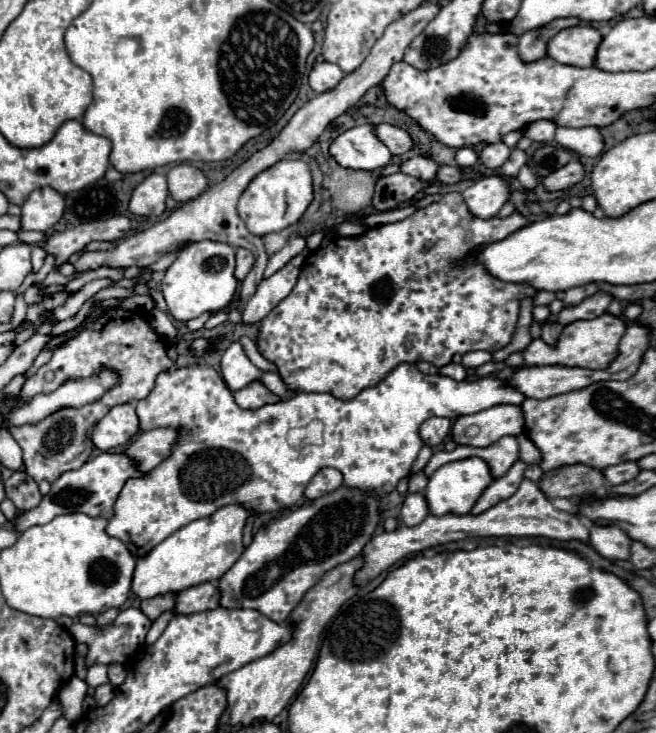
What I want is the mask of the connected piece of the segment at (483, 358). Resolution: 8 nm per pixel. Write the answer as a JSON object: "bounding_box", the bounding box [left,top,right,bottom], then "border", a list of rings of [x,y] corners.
{"bounding_box":[462,351,492,369],"border":[[[472,351],[472,353],[466,353],[466,355],[462,357],[462,365],[464,365],[466,369],[476,369],[476,367],[488,363],[490,359],[492,359],[492,355],[486,353],[486,351]]]}

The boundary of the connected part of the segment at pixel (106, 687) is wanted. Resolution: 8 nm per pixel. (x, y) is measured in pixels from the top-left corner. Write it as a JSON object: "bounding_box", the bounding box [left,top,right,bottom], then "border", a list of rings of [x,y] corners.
{"bounding_box":[94,683,114,706],"border":[[[110,683],[98,686],[95,689],[94,699],[97,706],[104,706],[114,698],[114,687]]]}

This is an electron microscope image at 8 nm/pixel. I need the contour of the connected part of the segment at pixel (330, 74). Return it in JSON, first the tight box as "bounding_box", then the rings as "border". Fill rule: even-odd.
{"bounding_box":[310,61,344,93],"border":[[[326,61],[316,63],[314,69],[310,71],[310,87],[316,93],[324,93],[324,91],[330,91],[332,87],[336,87],[342,77],[344,77],[344,73],[338,65],[332,65]]]}

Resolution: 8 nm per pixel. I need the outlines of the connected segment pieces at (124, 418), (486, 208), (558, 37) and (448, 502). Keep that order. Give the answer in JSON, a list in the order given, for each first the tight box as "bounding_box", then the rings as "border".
[{"bounding_box":[92,403,140,451],"border":[[[130,403],[116,405],[96,423],[92,431],[92,443],[100,451],[110,451],[120,445],[126,445],[138,431],[140,429],[134,407]]]},{"bounding_box":[462,175,510,219],"border":[[[488,175],[474,181],[462,193],[472,215],[480,219],[496,217],[502,205],[510,199],[510,183],[502,175]]]},{"bounding_box":[548,27,602,67],"border":[[[568,27],[556,33],[548,41],[548,57],[556,59],[558,63],[576,65],[576,67],[592,67],[596,47],[602,35],[594,27]]]},{"bounding_box":[426,457,494,515],"border":[[[468,457],[460,461],[452,461],[442,465],[430,475],[430,481],[426,485],[426,499],[432,515],[446,515],[446,513],[456,513],[456,515],[466,515],[482,495],[482,491],[494,481],[490,475],[490,467],[484,459],[480,457]]]}]

